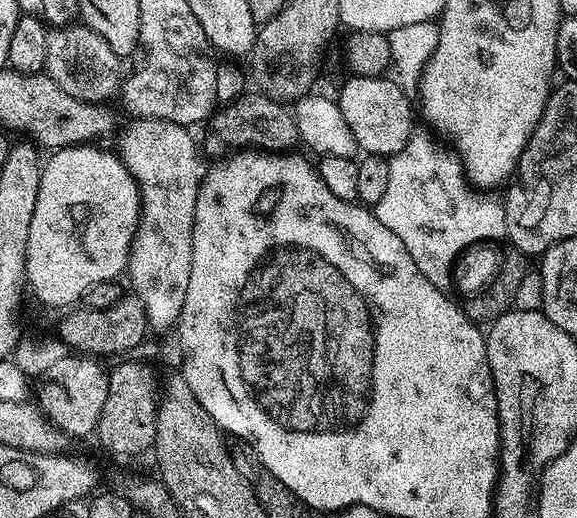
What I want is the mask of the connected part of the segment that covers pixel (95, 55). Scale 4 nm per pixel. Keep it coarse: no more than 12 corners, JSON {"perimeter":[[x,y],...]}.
{"perimeter":[[84,24],[48,35],[44,73],[102,104],[119,90],[110,39]]}

